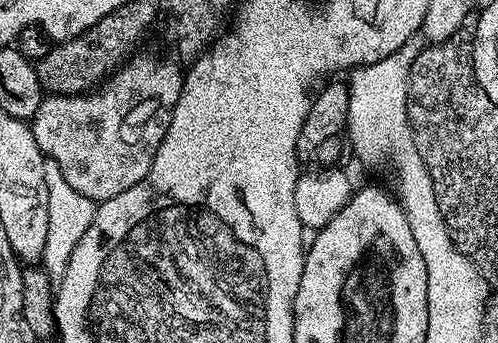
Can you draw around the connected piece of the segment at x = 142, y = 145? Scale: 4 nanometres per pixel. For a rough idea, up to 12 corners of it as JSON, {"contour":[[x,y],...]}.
{"contour":[[129,57],[30,124],[76,194],[141,182],[184,72]]}

